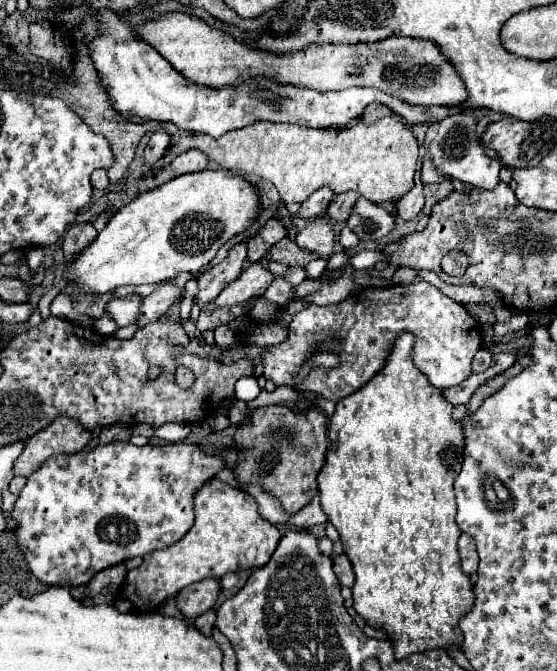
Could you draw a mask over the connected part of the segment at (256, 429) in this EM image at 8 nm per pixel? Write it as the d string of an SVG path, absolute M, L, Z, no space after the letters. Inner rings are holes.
M284 404L256 408L248 414L248 418L242 422L234 436L234 444L238 448L246 448L242 454L238 454L234 474L244 484L260 484L266 492L280 500L282 508L288 514L296 514L318 494L316 476L324 464L328 448L326 432L328 418L324 412L316 408L302 412ZM278 426L292 426L292 430L296 430L296 438L292 438L288 446L276 446L276 442L266 440L266 434Z

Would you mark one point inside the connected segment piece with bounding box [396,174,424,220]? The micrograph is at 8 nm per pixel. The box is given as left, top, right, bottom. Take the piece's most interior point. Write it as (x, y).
(409, 207)

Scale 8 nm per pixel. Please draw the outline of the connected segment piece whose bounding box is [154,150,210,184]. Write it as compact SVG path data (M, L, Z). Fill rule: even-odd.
M188 150L180 156L176 156L168 166L164 166L162 170L156 170L154 174L154 182L156 184L166 184L176 176L182 174L190 174L190 172L200 172L200 170L208 170L210 166L210 158L200 152L200 150Z

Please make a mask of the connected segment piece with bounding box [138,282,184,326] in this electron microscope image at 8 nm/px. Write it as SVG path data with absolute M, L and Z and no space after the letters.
M174 282L160 284L150 296L144 298L138 326L146 326L148 322L160 320L162 316L166 316L174 308L174 304L180 304L182 300L184 300L184 288L182 286L178 286Z

